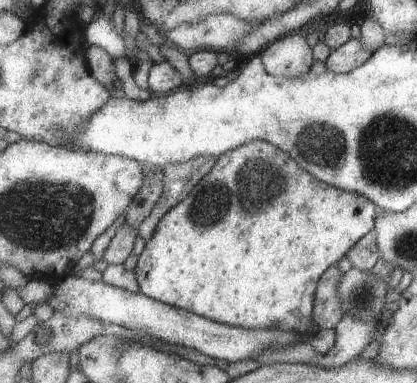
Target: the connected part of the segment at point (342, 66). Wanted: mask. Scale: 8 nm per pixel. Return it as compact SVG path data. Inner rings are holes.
M350 39L342 46L330 51L325 58L327 70L336 74L352 72L362 66L370 57L371 52L358 39Z

